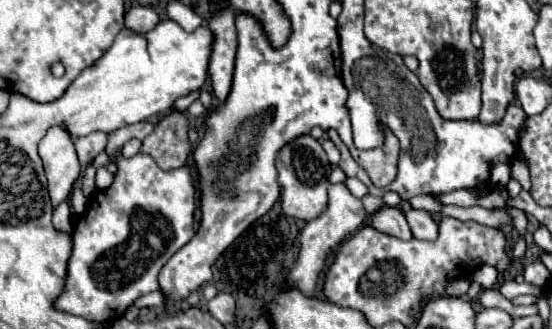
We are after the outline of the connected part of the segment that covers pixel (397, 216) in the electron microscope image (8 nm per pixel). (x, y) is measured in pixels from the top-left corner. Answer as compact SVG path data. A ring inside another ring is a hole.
M384 206L380 208L374 216L372 216L372 226L384 234L390 234L390 236L396 236L396 238L402 238L402 240L410 240L412 238L412 232L408 228L408 222L402 214L400 208L390 208L390 206Z

